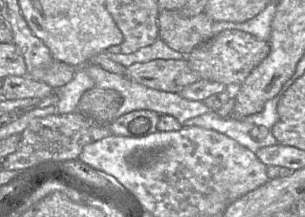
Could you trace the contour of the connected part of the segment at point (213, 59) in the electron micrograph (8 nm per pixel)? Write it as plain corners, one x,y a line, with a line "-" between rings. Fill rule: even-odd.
228,29
213,36
184,57
190,68
198,74
199,79
219,82
228,89
234,89
243,83
250,72
268,56
269,52
268,42
240,30

